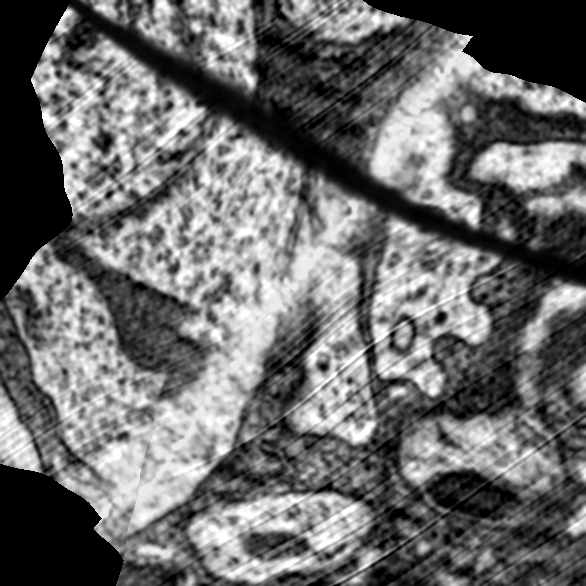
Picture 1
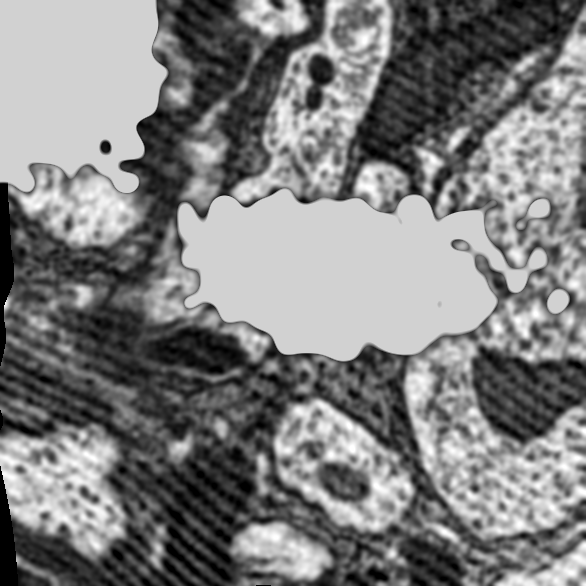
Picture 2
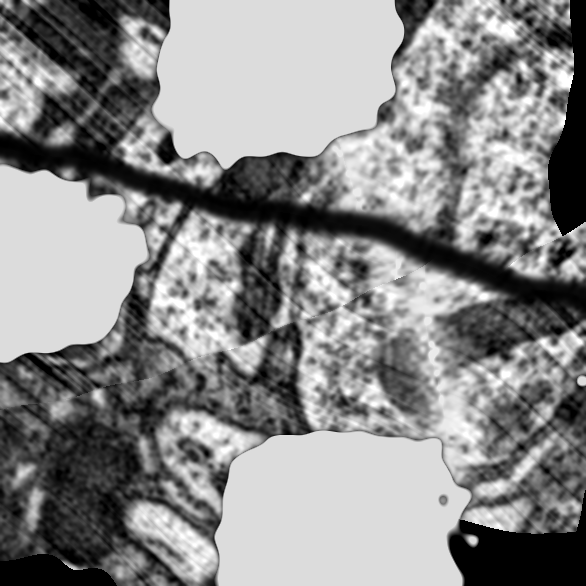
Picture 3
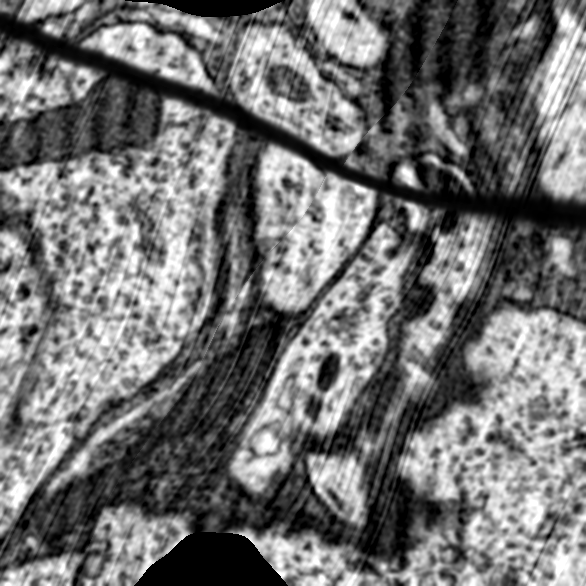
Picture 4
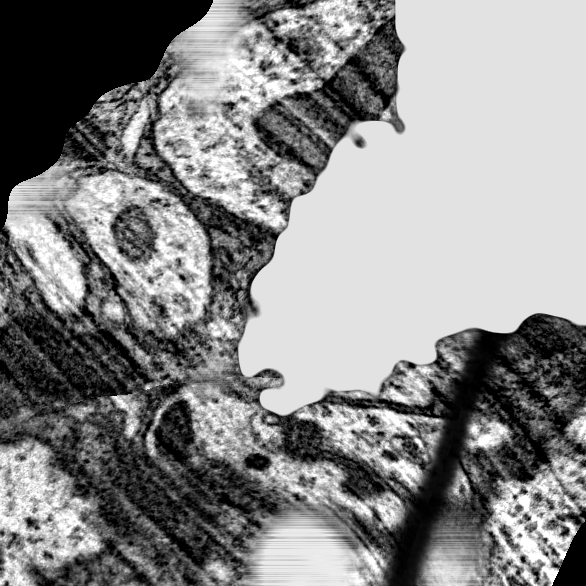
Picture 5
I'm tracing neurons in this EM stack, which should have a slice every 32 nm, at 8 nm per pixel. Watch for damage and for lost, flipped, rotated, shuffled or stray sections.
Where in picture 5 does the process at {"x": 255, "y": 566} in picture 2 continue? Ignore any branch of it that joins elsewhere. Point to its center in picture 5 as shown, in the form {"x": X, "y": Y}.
{"x": 41, "y": 250}

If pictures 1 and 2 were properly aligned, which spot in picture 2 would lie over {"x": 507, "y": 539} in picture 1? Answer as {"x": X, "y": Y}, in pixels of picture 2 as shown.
{"x": 131, "y": 381}

